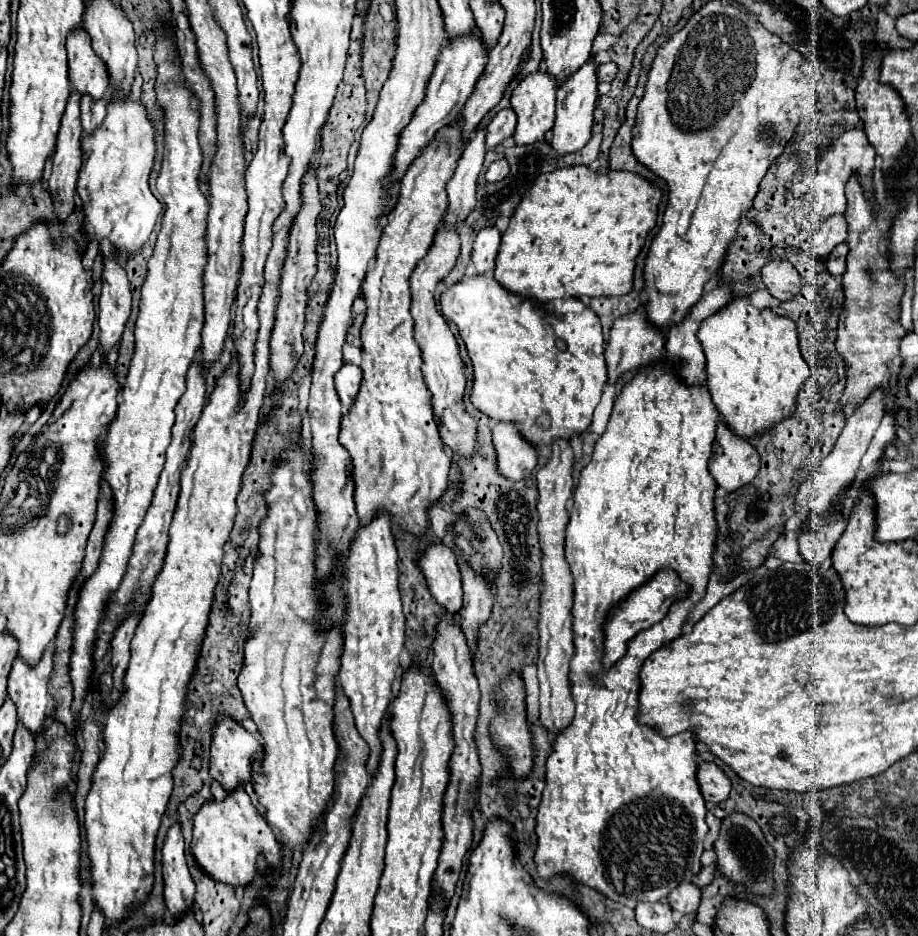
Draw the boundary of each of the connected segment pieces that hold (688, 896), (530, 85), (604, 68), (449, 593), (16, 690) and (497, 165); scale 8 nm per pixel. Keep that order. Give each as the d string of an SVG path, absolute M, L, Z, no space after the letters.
M680 883L680 887L668 893L668 905L672 911L678 911L682 915L696 913L700 905L700 889L694 883Z
M544 69L528 75L518 83L510 97L510 105L518 115L514 131L516 145L532 145L542 141L554 125L556 81Z
M610 61L610 63L604 63L600 65L600 71L596 71L596 77L598 77L598 83L610 83L614 79L614 75L618 73L618 67Z
M436 541L426 549L420 559L420 569L428 581L428 589L434 599L448 611L458 613L462 607L462 583L456 557L442 541Z
M52 649L44 653L36 667L28 667L20 659L14 661L8 677L8 697L16 703L18 721L36 735L52 711L48 695L48 677L52 673Z
M506 159L494 161L494 163L488 167L488 171L486 171L486 179L488 179L490 183L500 181L500 179L504 179L504 177L508 175L508 171L510 171L510 167L508 167L508 161L506 161Z

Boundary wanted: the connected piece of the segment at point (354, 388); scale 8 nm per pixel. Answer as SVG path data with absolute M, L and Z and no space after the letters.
M346 363L336 373L336 391L342 401L344 411L348 411L348 407L352 407L352 403L356 401L356 395L360 391L360 383L362 383L362 369L358 365Z

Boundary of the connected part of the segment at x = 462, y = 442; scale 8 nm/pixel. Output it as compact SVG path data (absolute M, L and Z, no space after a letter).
M438 227L430 251L424 255L424 259L420 259L418 267L414 269L410 277L410 283L412 283L410 289L414 297L414 303L412 303L412 317L416 323L414 335L422 349L422 357L424 357L422 371L424 371L428 391L432 393L434 419L438 423L442 443L448 445L458 455L472 455L474 445L476 445L476 421L464 411L464 403L462 403L464 387L466 387L464 365L458 355L458 343L454 335L450 333L450 327L434 301L434 289L456 265L458 253L460 253L460 237L456 233L456 227L452 227L452 231L448 231L448 227Z

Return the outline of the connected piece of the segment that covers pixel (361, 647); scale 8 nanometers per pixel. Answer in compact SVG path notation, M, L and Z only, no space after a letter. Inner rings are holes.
M386 513L372 519L370 525L360 527L356 533L356 539L352 543L350 555L346 559L346 597L348 597L348 613L344 623L344 651L340 657L340 675L338 683L342 685L346 697L350 699L350 707L356 719L356 729L364 737L364 741L370 745L370 759L368 759L368 773L374 775L378 767L380 757L380 739L378 729L382 725L382 719L386 715L388 705L394 699L394 681L400 671L398 655L404 647L404 613L400 603L400 591L398 591L398 565L396 565L396 547L394 547L394 535L392 525L388 523L390 517Z

